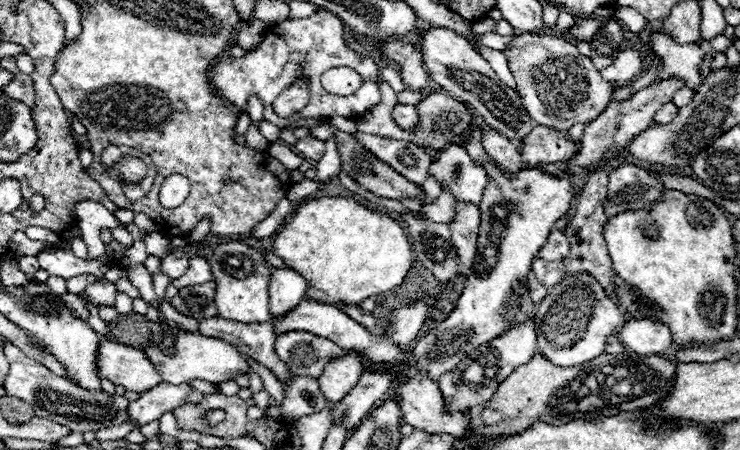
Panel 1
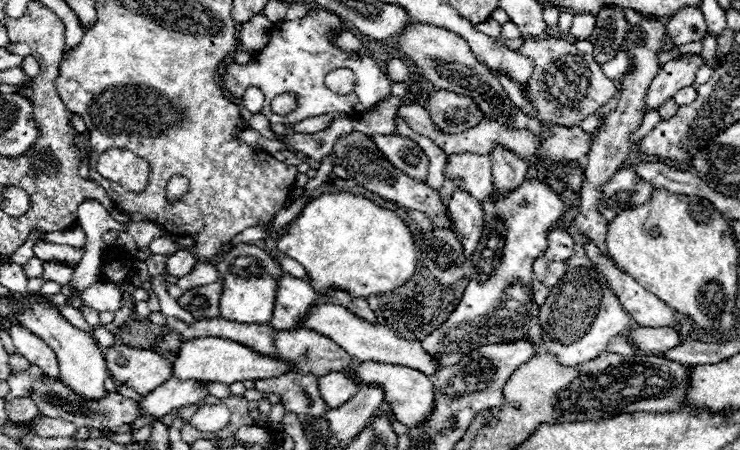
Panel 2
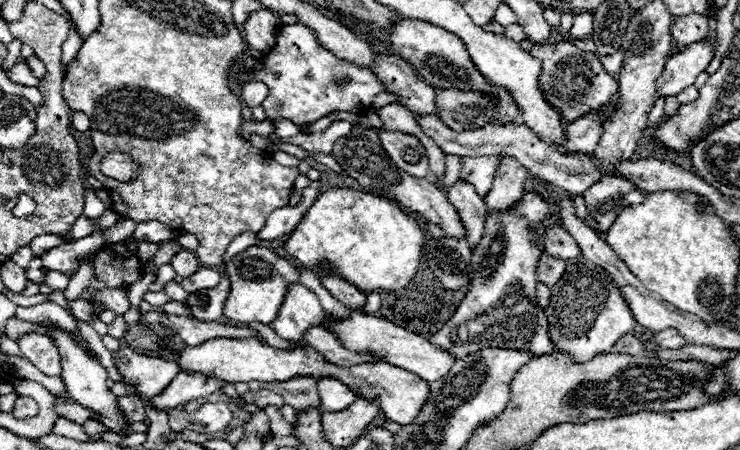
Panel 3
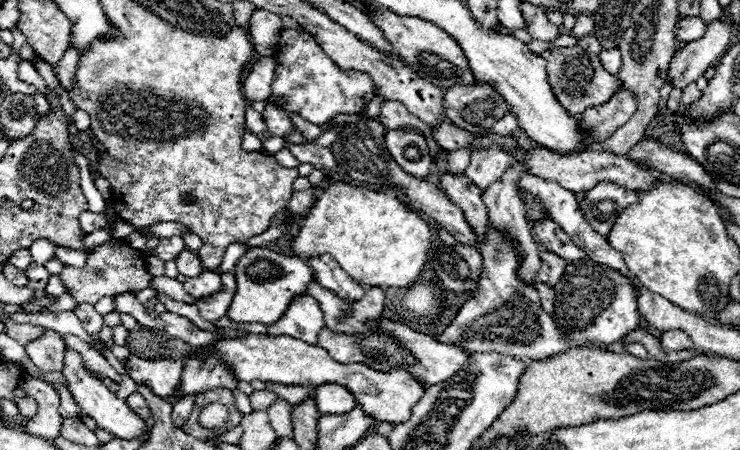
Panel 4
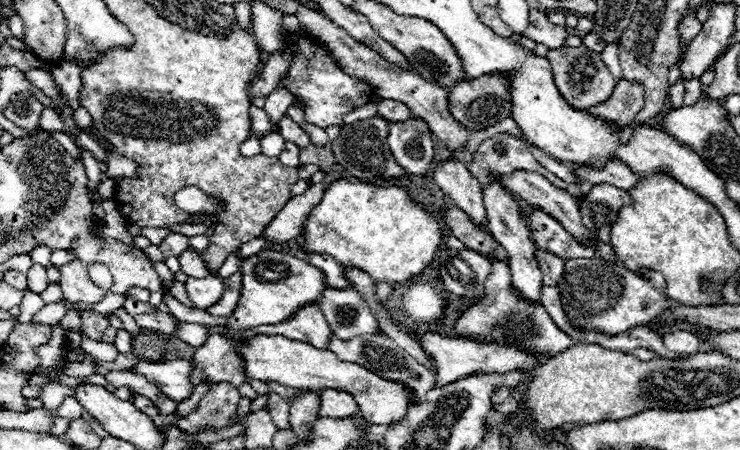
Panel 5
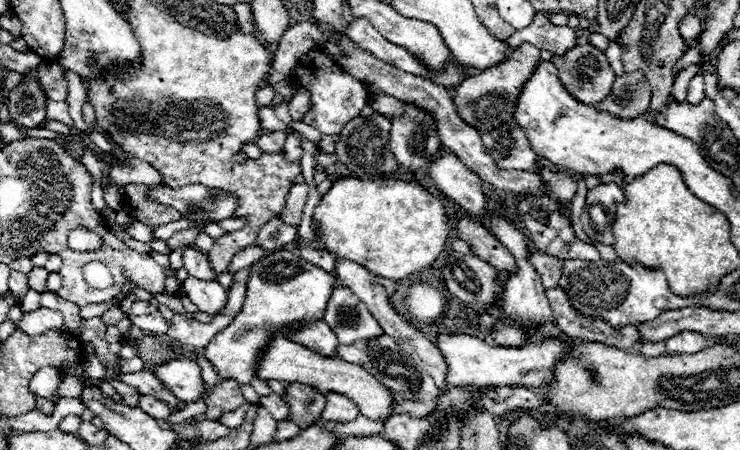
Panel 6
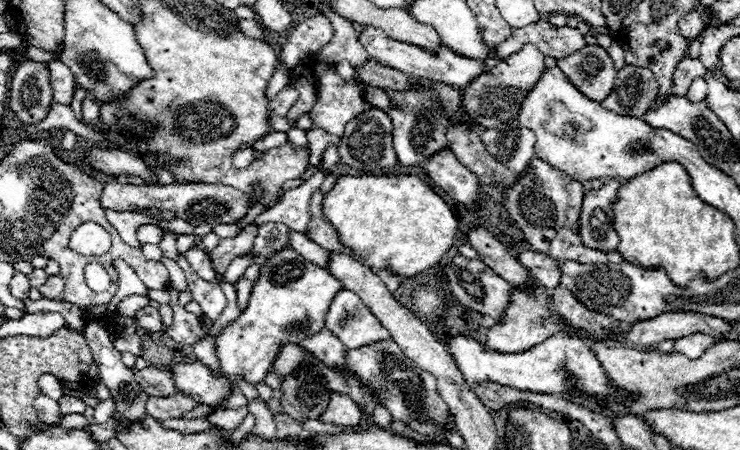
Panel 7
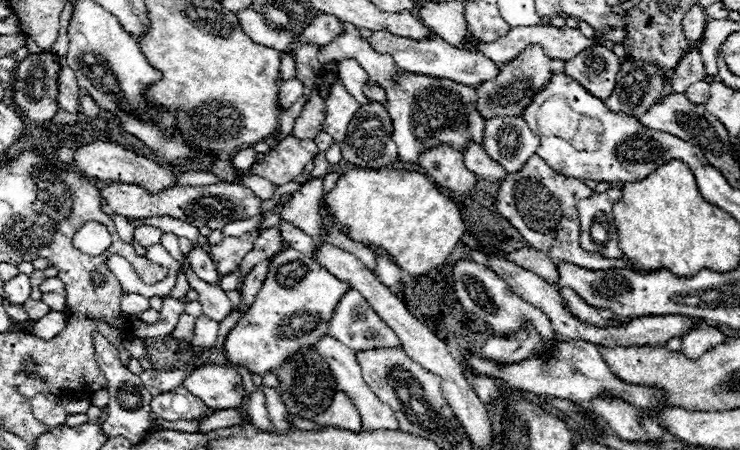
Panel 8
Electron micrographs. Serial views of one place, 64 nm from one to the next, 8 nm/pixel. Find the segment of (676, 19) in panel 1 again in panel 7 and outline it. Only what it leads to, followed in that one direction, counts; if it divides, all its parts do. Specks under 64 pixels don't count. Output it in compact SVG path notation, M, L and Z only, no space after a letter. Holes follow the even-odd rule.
M692 10L690 14L686 14L682 20L680 20L680 30L682 30L682 36L686 38L686 40L694 40L696 36L700 36L702 34L702 30L704 30L704 20L702 20L702 16L696 12L696 10Z

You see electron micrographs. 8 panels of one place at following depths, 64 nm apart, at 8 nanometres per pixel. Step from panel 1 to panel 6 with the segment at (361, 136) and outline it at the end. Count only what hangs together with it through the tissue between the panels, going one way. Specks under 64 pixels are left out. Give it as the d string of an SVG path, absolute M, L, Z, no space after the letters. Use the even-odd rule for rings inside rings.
M406 104L404 116L392 120L390 150L406 170L416 172L420 168L428 168L440 146L434 120L412 104Z

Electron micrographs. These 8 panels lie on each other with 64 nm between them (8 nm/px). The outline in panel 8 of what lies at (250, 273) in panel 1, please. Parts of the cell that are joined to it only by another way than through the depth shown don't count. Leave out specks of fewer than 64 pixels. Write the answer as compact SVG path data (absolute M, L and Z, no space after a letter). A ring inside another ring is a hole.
M286 248L270 258L270 270L268 270L262 286L264 288L258 292L254 304L250 304L248 312L236 322L236 326L228 332L226 342L224 342L224 356L228 360L226 368L246 366L246 370L250 374L258 374L258 376L276 372L278 366L282 364L282 360L286 360L292 352L296 352L302 346L314 344L324 334L328 334L328 322L338 304L338 298L350 290L350 286L346 282L338 280L324 266L320 266L312 258L306 258L304 254L296 252L294 248Z

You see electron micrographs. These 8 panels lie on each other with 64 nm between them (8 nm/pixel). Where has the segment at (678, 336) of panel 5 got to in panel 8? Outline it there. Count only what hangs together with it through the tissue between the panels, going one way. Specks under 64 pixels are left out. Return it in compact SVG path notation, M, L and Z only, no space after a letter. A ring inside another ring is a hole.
M702 326L698 330L692 330L690 334L686 334L682 338L682 348L680 352L686 354L686 358L690 360L698 360L704 352L708 352L710 348L718 346L718 344L724 344L724 334L716 328L710 328L710 326Z

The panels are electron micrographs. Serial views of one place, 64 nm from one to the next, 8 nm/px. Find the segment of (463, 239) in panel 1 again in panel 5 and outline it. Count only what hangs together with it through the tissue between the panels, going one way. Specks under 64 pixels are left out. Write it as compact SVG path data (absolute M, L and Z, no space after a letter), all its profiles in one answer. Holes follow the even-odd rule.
M446 160L434 172L434 182L440 186L444 194L448 194L454 204L472 218L472 222L480 228L486 226L488 216L482 200L482 186L476 178L470 176L468 168L460 162Z

